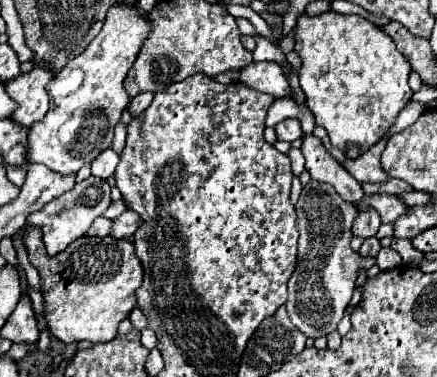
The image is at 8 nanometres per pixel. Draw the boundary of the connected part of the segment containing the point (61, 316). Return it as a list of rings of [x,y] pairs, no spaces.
[[[22,229],[22,241],[28,251],[30,263],[42,277],[42,295],[46,303],[46,321],[60,341],[90,341],[106,343],[118,333],[118,325],[130,317],[136,307],[136,289],[142,281],[142,265],[136,257],[134,243],[128,239],[106,237],[80,237],[80,241],[68,245],[64,253],[48,257],[44,253],[44,241],[40,241],[38,229]]]

